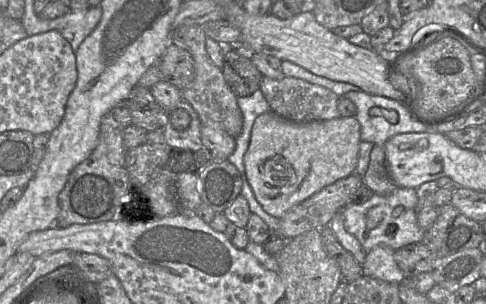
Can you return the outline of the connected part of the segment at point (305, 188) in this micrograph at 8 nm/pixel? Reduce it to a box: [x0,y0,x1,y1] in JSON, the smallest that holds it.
[244,111,360,219]

